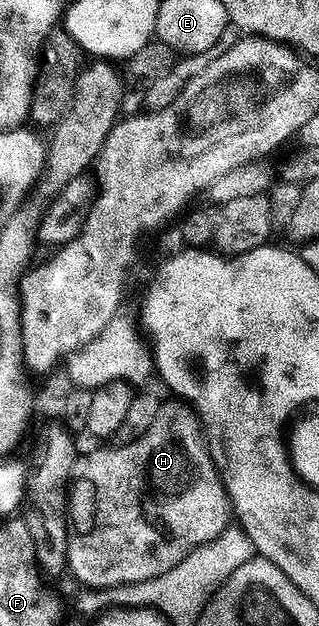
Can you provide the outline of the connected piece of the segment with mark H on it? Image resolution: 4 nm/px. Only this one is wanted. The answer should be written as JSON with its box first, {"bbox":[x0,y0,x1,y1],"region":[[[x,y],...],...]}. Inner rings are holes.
{"bbox":[67,400,231,588],"region":[[[181,400],[166,401],[155,416],[151,428],[143,432],[139,437],[133,438],[129,442],[121,442],[117,446],[109,446],[106,450],[93,450],[89,455],[78,457],[77,465],[73,468],[73,477],[67,491],[67,513],[69,516],[69,547],[67,556],[69,564],[68,573],[73,573],[85,588],[100,588],[102,586],[126,586],[135,584],[143,580],[151,580],[155,576],[163,576],[179,560],[183,560],[195,548],[207,544],[215,536],[226,530],[231,524],[231,507],[229,497],[225,491],[225,486],[221,483],[221,471],[213,462],[212,455],[209,454],[206,443],[203,441],[203,431],[201,429],[201,419],[193,406]]]}

